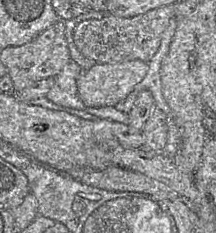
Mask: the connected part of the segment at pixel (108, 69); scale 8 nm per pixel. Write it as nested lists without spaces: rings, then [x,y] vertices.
[[[141,60],[96,63],[79,78],[80,98],[90,107],[116,106],[144,79],[147,71],[148,63]]]

